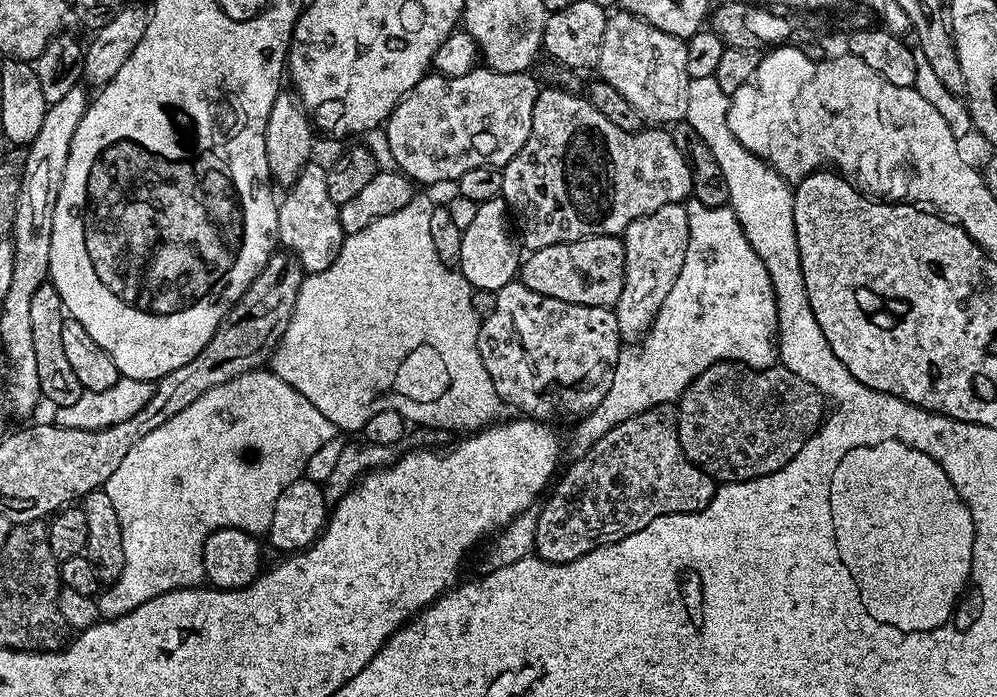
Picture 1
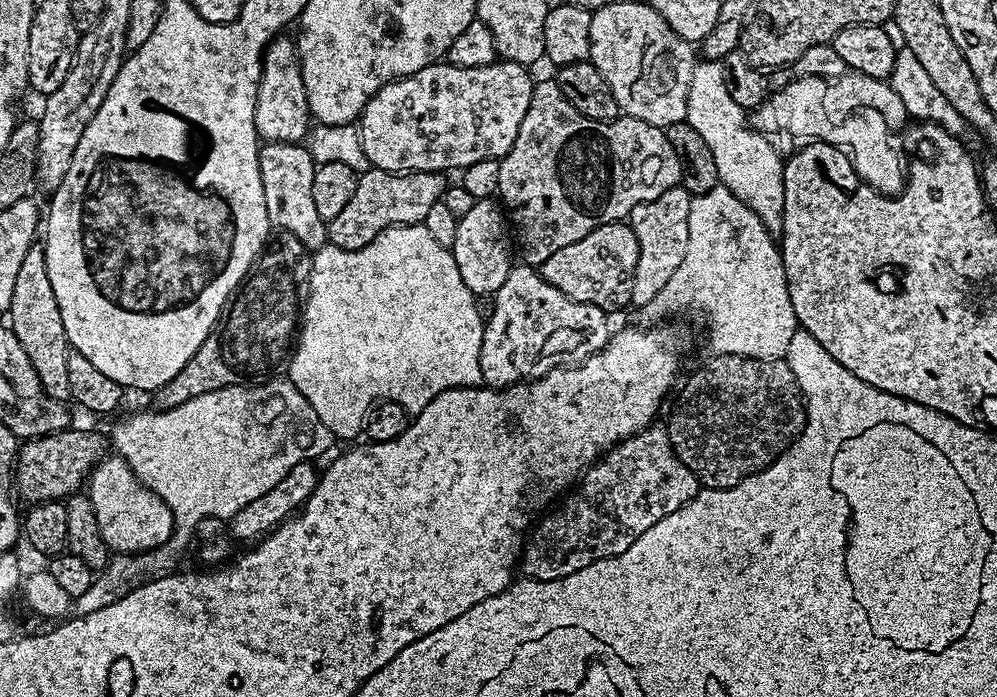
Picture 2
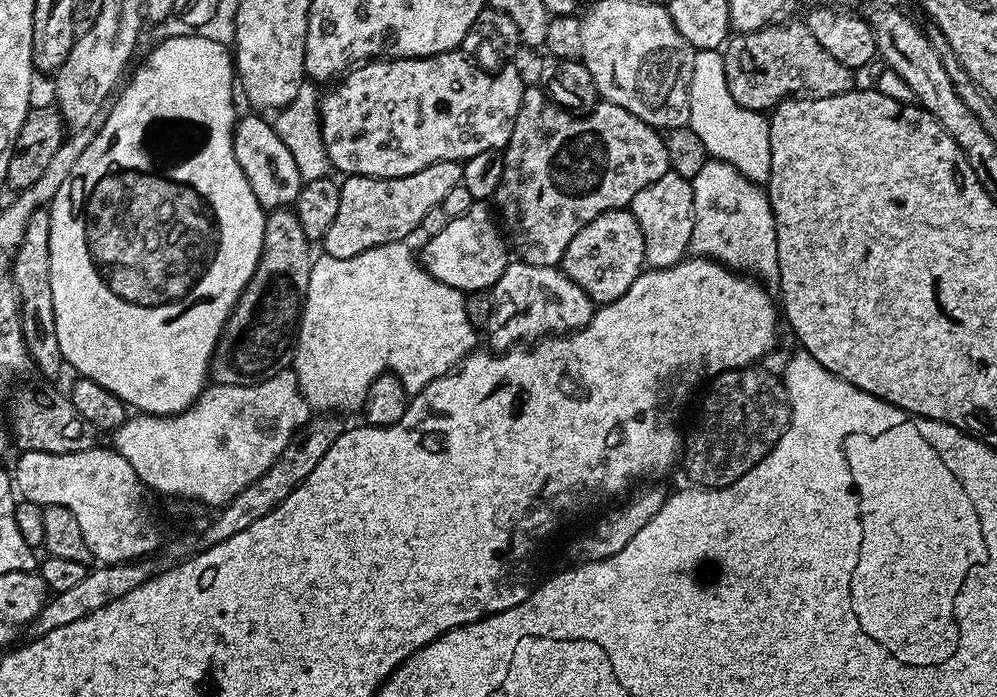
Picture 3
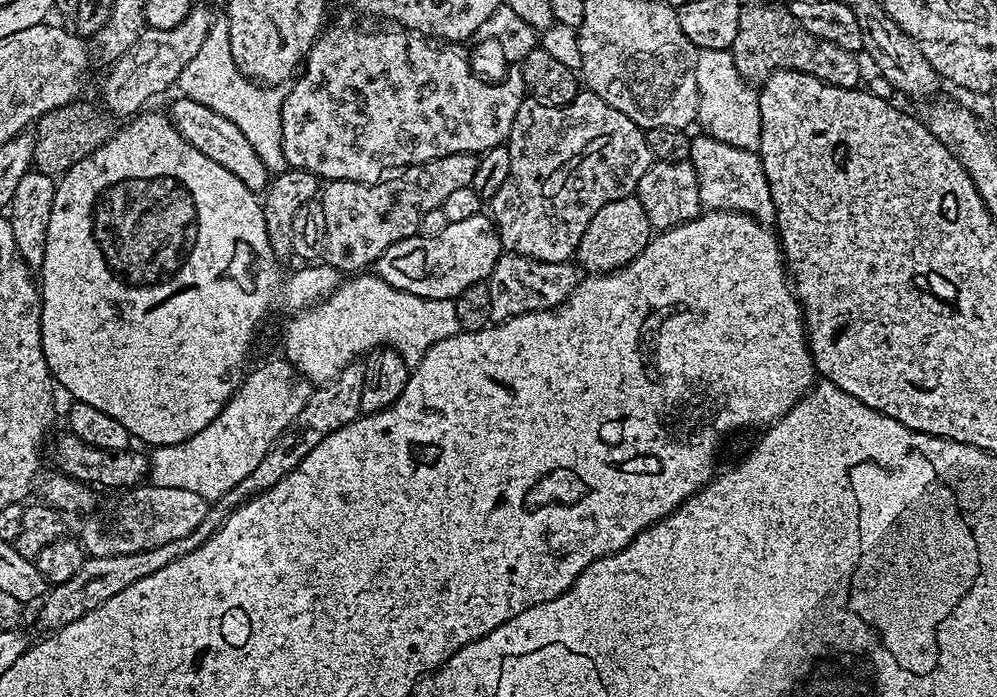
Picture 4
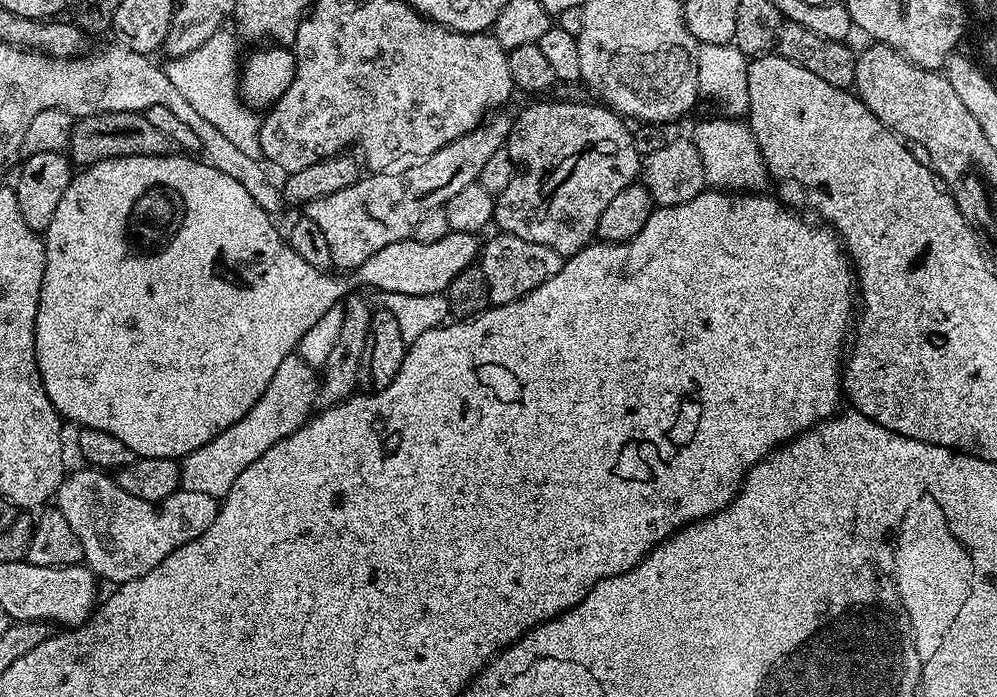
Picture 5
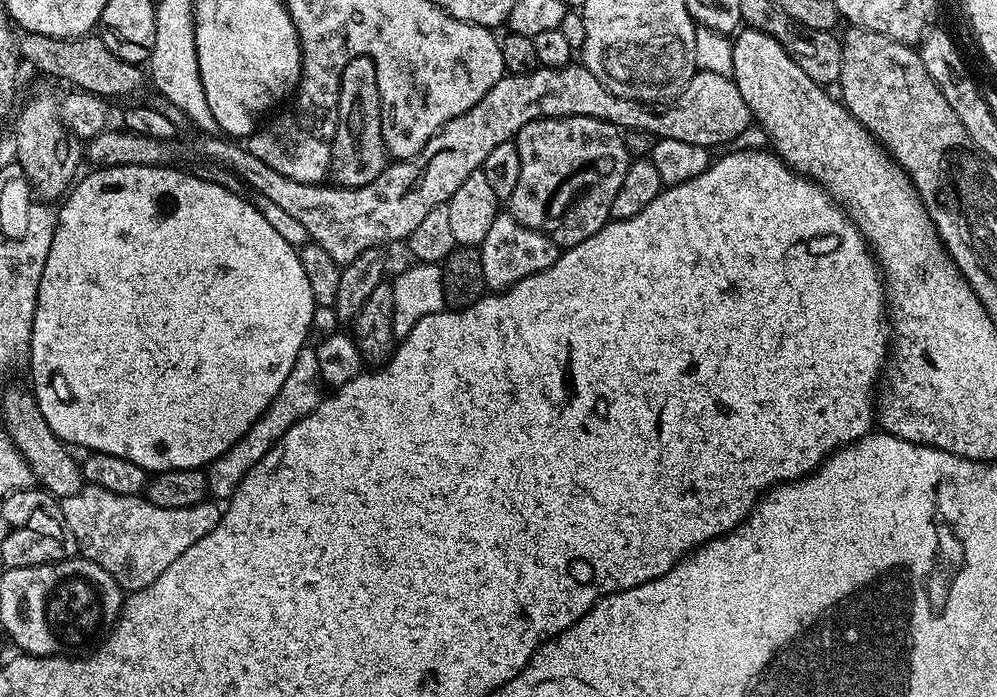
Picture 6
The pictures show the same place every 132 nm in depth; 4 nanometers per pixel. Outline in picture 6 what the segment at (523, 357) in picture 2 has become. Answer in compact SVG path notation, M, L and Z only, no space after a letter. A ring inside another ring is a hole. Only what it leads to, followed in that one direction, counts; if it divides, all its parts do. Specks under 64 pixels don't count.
M497 214L486 238L479 244L485 285L503 290L521 284L522 278L539 276L542 270L554 268L561 249L544 233L528 228L511 214Z

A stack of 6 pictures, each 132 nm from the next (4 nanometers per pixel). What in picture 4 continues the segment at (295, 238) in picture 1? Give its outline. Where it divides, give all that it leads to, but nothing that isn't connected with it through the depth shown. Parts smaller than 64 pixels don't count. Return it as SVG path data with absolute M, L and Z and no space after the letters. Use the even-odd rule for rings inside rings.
M180 94L177 97L172 104L170 119L172 125L178 130L178 134L182 134L182 138L186 138L198 150L202 150L206 158L214 158L218 166L226 166L226 170L230 170L230 174L239 178L250 191L257 194L263 193L270 183L270 173L259 158L258 151L254 150L249 139L242 134L238 126L186 95Z

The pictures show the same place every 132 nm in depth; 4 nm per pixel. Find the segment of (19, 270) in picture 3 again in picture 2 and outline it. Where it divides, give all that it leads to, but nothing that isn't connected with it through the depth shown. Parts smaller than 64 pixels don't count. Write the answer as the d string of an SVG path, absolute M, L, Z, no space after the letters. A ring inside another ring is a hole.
M37 242L26 250L26 259L18 270L18 279L14 281L14 298L10 298L10 310L7 314L12 333L22 342L42 390L50 398L64 402L71 397L70 370L68 353L70 345L66 338L66 326L62 326L62 310L58 310L58 298L54 298L54 286L50 286L50 274L46 270L46 254L43 243Z

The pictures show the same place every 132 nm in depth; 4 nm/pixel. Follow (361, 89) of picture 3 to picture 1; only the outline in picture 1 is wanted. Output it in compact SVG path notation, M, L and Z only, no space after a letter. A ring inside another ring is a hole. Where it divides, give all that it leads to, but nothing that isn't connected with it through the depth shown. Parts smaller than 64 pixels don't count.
M478 66L470 74L462 74L462 78L445 78L444 76L435 74L424 76L407 94L401 96L400 101L396 103L396 109L389 114L386 123L383 125L384 133L386 134L386 142L390 144L390 154L394 154L396 168L417 185L440 184L443 180L452 180L452 182L456 182L459 181L462 174L466 174L466 170L474 170L474 166L493 164L496 168L503 169L504 165L509 164L514 158L514 154L518 154L518 150L522 150L526 138L530 138L537 91L538 83L536 84L536 80L532 77L532 74L528 72L502 74L487 66Z

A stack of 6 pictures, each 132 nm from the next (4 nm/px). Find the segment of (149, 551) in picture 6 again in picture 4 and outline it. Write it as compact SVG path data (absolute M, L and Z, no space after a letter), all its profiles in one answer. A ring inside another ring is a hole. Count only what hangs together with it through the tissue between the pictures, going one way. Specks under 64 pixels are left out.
M151 482L129 488L121 496L124 497L103 515L95 513L85 519L80 541L88 556L113 557L114 554L134 554L138 550L166 546L166 542L186 538L186 534L196 529L208 513L209 501L204 500L202 494Z

